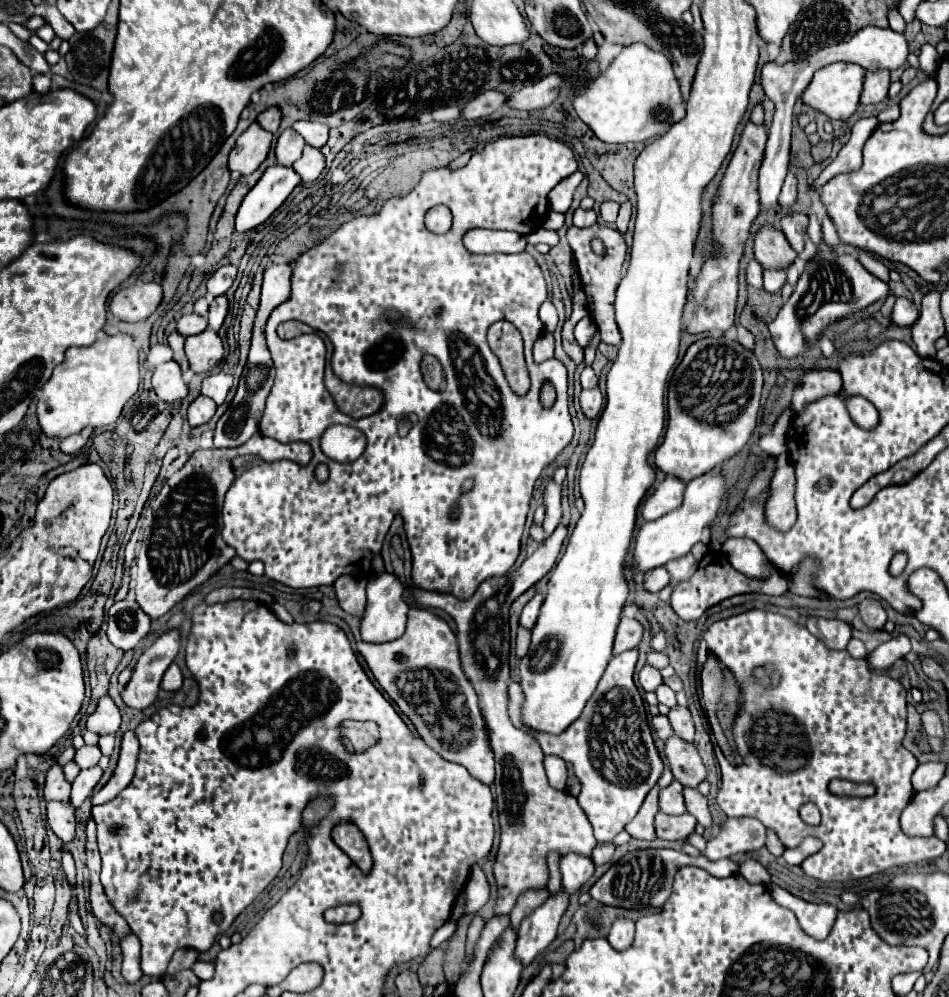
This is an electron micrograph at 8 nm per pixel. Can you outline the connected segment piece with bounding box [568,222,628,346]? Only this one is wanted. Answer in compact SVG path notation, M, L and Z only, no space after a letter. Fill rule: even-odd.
M596 222L590 228L576 228L576 226L568 228L568 244L570 244L570 248L576 256L576 262L578 262L578 272L587 299L587 309L592 316L592 320L598 326L600 342L616 346L616 344L621 343L622 338L620 332L618 332L618 326L614 322L614 294L616 294L616 288L618 288L618 282L620 282L622 264L624 264L626 254L628 254L624 236L618 236L616 230L608 228L606 224ZM598 228L606 228L606 256L594 254L592 246L590 246L592 238L598 234Z

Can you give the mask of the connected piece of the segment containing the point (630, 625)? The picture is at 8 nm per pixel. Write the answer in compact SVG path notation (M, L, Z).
M624 616L620 620L620 624L618 624L618 632L616 632L616 640L614 640L614 654L620 654L620 652L636 648L640 638L642 638L640 622Z

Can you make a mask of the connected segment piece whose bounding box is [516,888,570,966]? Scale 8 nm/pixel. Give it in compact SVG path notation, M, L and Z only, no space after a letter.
M562 888L556 894L550 894L542 906L522 920L518 928L516 956L524 966L528 966L556 938L556 928L568 908L568 900L570 894Z

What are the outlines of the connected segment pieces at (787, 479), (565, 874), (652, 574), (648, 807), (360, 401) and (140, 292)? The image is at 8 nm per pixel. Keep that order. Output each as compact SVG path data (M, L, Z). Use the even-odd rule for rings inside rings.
M788 454L778 456L778 470L770 484L772 496L766 504L766 520L776 530L790 530L796 522L794 506L794 472Z
M570 852L560 858L560 872L562 872L562 886L570 894L574 894L594 874L594 862L590 856Z
M664 566L644 574L644 590L648 590L648 592L660 592L668 584L670 584L670 574Z
M654 786L650 790L650 796L646 796L640 812L626 826L626 832L632 838L640 838L640 840L654 840L656 838L656 832L654 832L654 816L658 812L658 792L660 792L660 786Z
M316 333L324 340L327 349L324 382L326 382L328 392L334 396L338 408L352 418L364 418L364 416L378 412L384 406L382 392L372 386L352 386L336 378L330 364L333 352L332 343L325 334ZM378 392L380 392L380 404L378 404Z
M136 282L128 288L118 290L110 300L110 312L124 322L146 320L162 300L160 284Z

